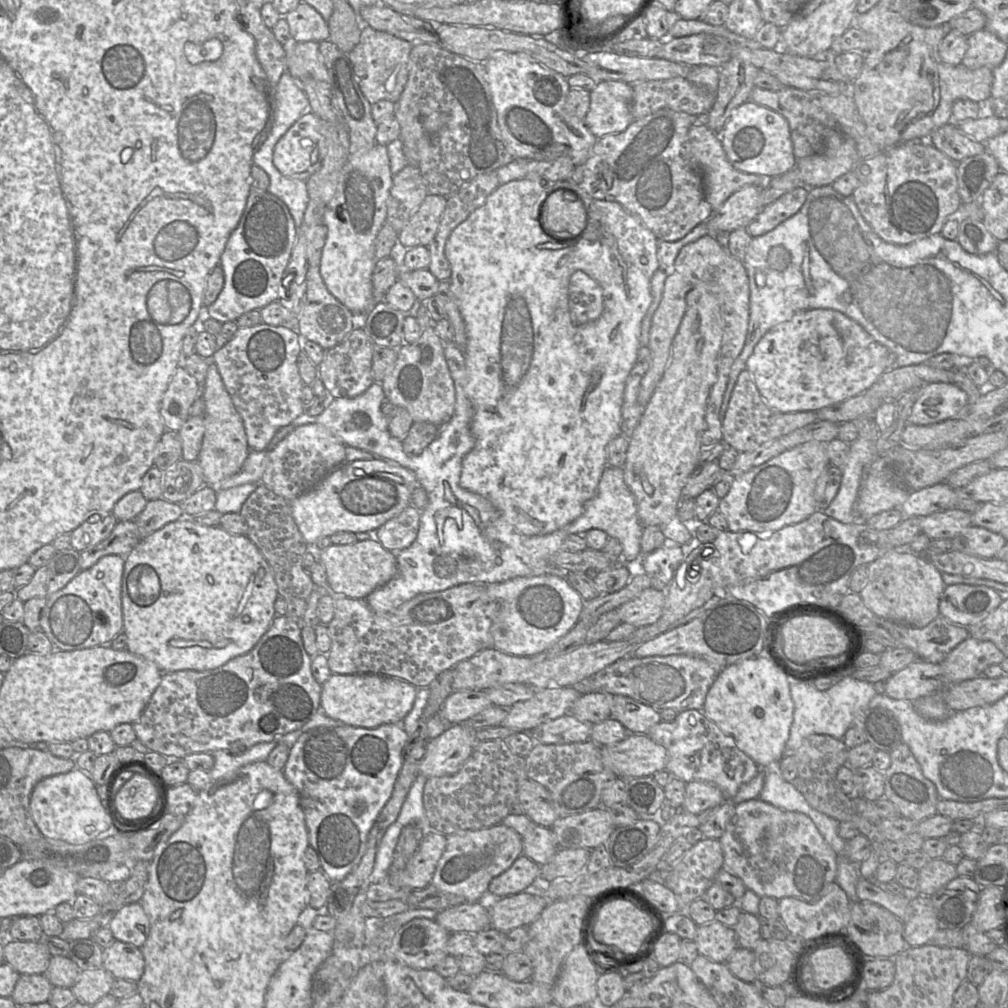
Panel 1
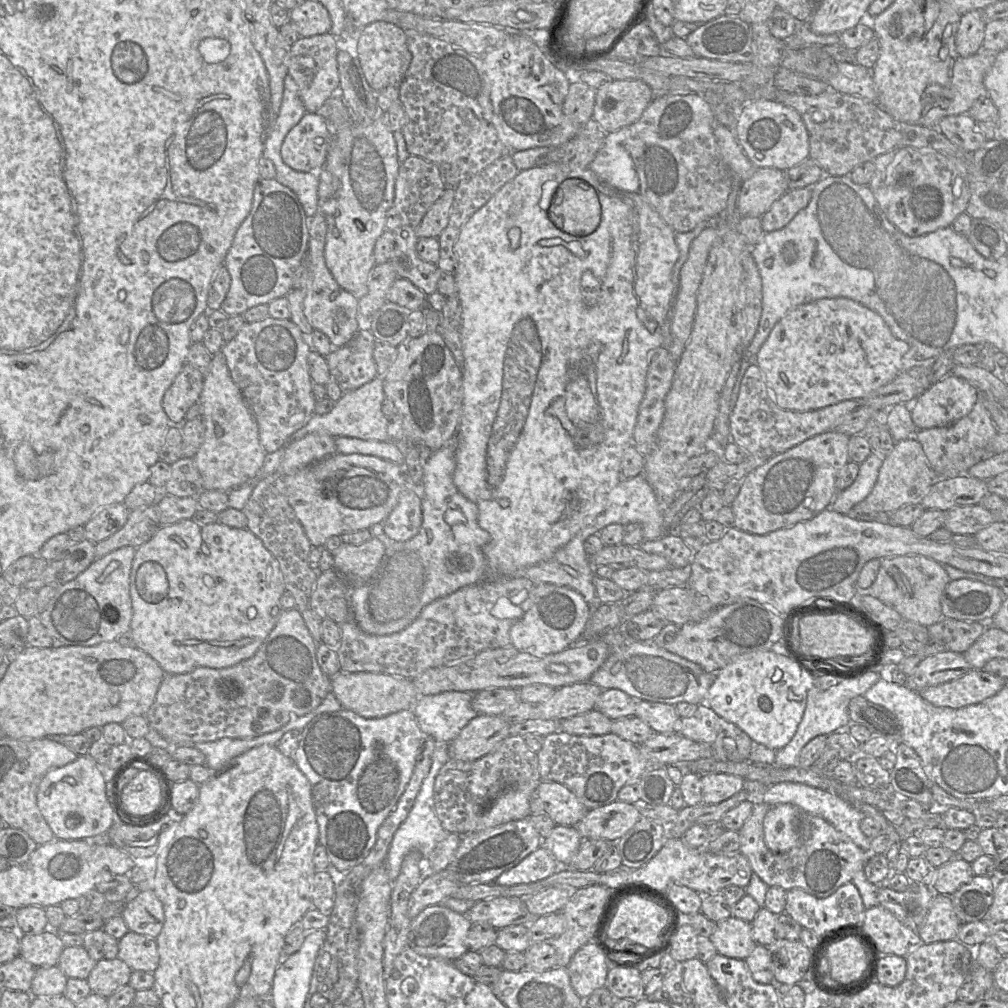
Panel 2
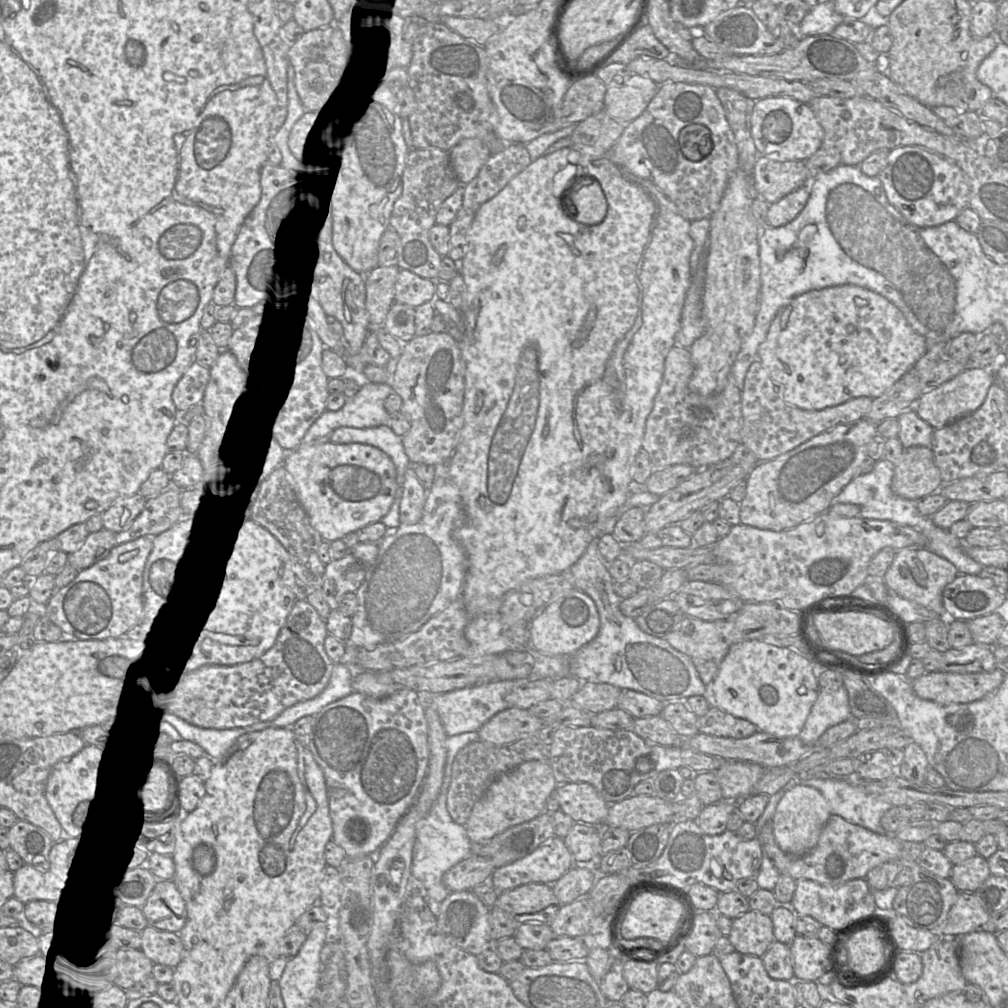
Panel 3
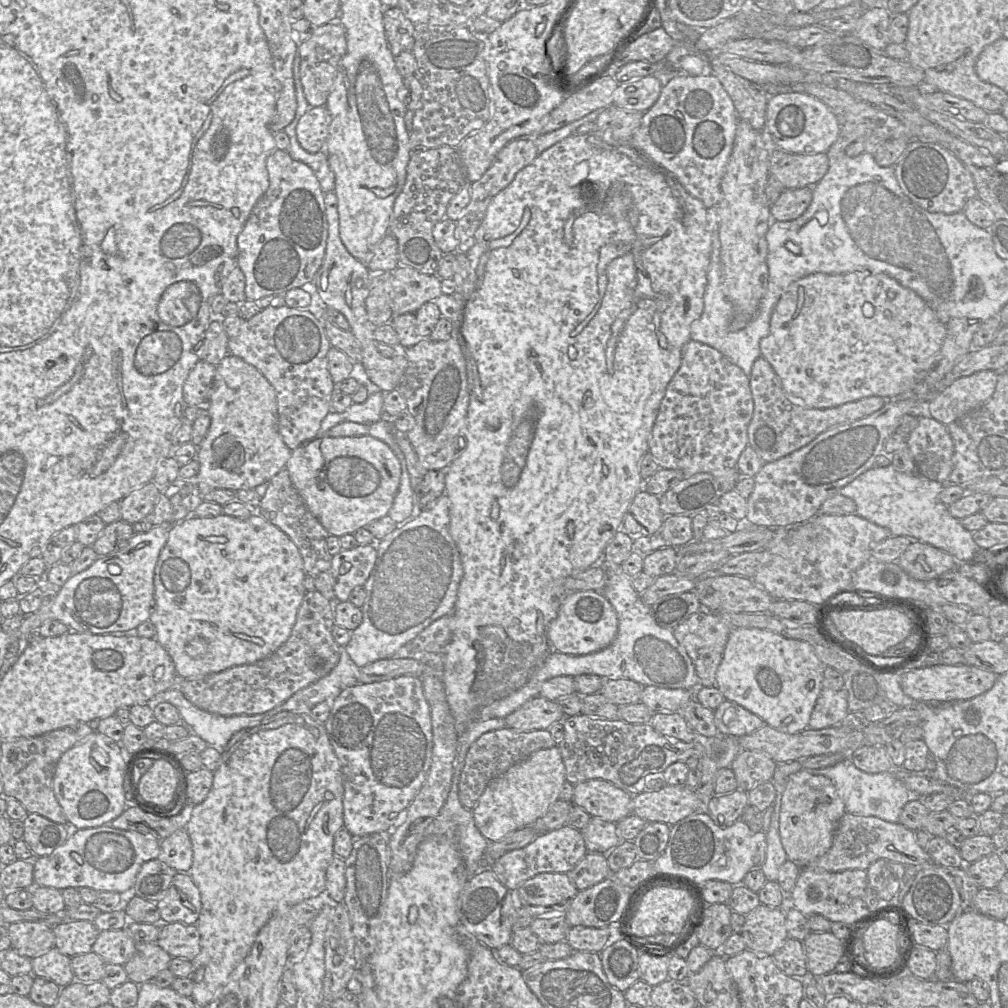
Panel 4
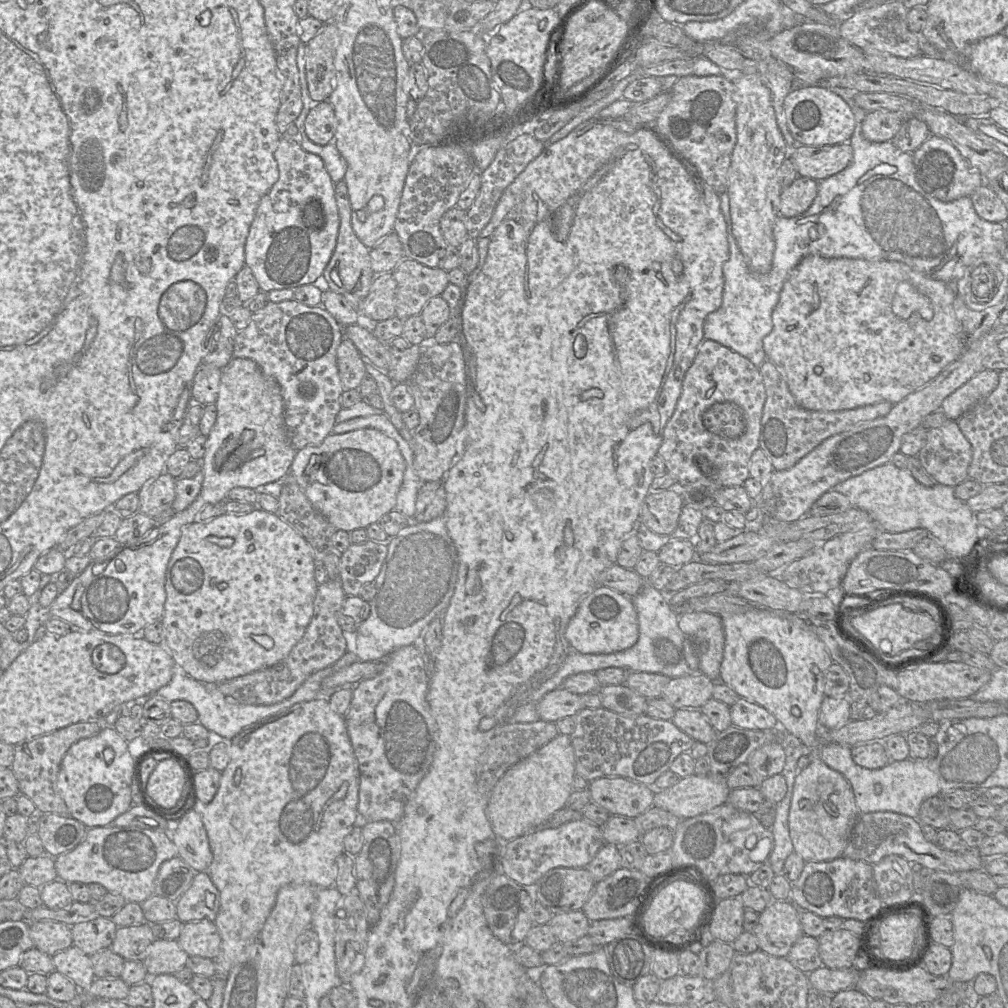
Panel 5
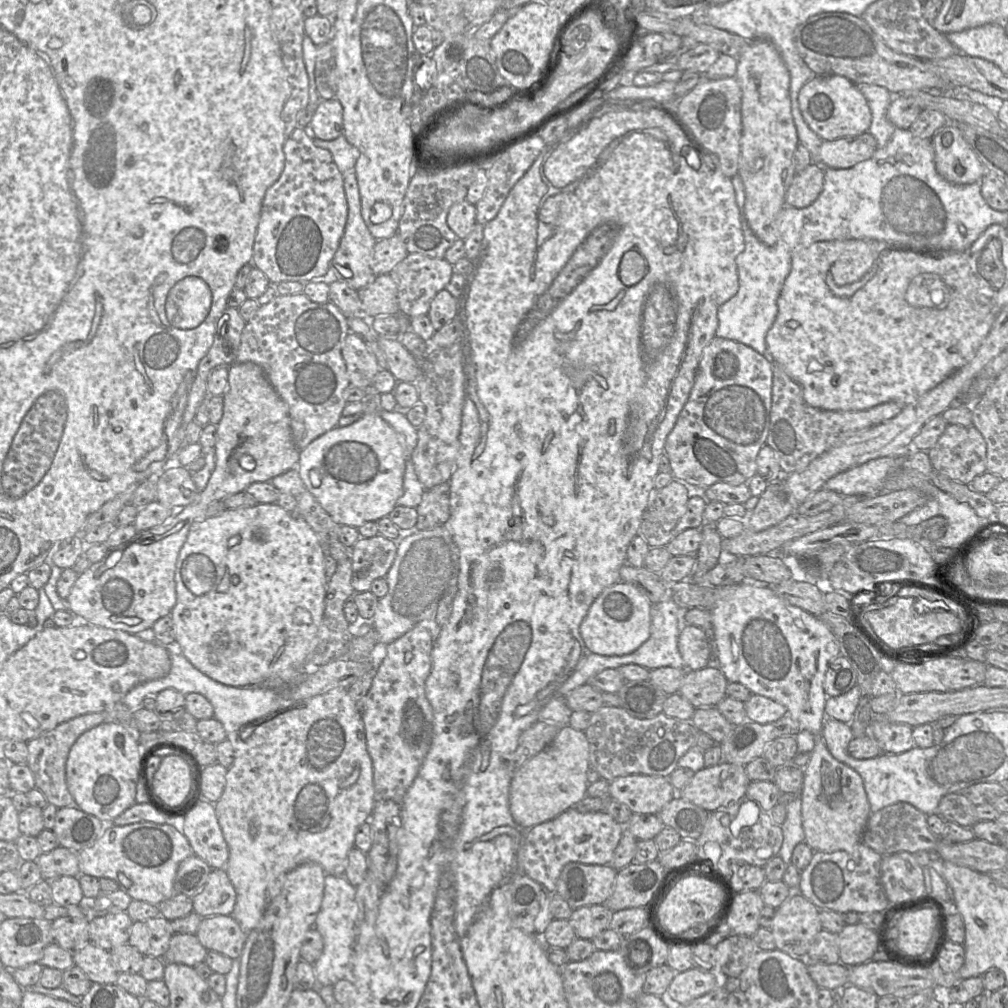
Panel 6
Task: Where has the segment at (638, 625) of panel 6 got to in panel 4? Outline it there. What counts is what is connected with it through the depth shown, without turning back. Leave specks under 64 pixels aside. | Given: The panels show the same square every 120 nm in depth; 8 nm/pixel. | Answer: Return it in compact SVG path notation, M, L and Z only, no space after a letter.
M577 591L562 602L557 616L547 629L551 651L569 655L586 655L609 646L618 632L616 612L601 591Z

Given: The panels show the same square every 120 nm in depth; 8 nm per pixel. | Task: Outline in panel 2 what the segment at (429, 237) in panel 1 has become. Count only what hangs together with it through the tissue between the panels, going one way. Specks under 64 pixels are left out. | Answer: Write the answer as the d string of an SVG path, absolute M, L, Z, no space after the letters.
M446 188L443 194L429 208L416 228L418 239L438 238L449 221L450 210L454 201L455 189Z

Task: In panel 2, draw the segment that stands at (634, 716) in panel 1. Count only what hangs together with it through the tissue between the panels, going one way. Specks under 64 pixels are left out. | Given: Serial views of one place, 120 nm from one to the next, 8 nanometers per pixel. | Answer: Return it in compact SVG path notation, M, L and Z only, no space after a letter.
M636 700L634 716L646 722L656 733L675 733L680 729L680 718L675 705Z

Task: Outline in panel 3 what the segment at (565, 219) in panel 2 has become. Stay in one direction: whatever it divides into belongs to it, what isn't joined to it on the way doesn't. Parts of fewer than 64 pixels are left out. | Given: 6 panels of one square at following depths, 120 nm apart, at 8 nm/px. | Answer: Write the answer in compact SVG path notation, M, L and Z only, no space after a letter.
M581 177L562 196L561 207L576 222L596 225L605 218L608 204L599 182L592 177Z

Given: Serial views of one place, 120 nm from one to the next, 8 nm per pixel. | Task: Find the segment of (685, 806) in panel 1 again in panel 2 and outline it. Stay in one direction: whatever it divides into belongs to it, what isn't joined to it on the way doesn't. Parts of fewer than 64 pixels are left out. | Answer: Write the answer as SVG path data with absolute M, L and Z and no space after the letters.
M727 773L701 775L702 803L720 803L744 788L745 779Z

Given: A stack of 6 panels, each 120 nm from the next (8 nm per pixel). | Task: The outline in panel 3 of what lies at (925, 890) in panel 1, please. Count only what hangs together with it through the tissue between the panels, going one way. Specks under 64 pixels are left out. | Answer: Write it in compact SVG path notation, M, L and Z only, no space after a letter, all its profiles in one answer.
M976 855L953 865L949 878L959 892L975 892L990 875L987 859Z

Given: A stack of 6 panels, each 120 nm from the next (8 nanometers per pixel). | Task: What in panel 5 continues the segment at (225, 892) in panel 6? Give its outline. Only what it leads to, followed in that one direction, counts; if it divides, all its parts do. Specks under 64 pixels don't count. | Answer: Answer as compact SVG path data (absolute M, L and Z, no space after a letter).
M201 871L175 903L176 919L183 923L203 919L213 921L219 910L220 894L207 871Z

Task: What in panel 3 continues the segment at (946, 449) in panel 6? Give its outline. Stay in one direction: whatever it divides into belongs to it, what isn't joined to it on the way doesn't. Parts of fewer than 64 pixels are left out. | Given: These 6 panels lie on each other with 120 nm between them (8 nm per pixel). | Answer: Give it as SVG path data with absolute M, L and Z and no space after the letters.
M916 411L901 413L898 417L898 438L904 448L911 446L932 447L934 428L921 419Z

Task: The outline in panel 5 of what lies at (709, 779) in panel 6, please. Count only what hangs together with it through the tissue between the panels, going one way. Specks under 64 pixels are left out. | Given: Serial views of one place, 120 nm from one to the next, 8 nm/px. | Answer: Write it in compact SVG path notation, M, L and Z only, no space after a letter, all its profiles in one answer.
M693 774L670 788L656 790L653 806L687 819L727 803L730 791L726 778Z

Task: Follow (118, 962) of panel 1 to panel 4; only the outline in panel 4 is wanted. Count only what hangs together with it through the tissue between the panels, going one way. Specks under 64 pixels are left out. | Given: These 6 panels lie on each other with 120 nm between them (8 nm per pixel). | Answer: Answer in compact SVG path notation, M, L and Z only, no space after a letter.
M174 922L161 924L156 943L172 958L192 961L200 953L200 933L195 924Z

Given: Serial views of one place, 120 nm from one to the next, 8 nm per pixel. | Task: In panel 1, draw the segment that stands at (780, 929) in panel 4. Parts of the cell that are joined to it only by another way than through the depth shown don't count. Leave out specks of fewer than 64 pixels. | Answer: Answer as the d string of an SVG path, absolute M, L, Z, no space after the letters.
M716 920L698 925L693 941L699 955L719 963L725 963L738 948L733 927L728 927Z

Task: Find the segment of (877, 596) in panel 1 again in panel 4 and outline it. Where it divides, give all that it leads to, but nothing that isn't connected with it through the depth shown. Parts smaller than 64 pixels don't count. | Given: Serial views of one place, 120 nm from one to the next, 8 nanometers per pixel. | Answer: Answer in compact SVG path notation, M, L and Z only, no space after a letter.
M910 544L897 563L912 578L930 580L956 568L957 560L949 553L930 544Z

